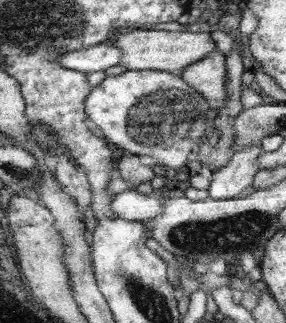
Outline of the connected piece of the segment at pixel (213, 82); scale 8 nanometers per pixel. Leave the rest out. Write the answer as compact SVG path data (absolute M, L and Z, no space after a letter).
M215 49L207 58L188 66L187 69L183 69L180 75L182 79L186 79L186 82L207 100L207 103L211 104L212 109L217 109L226 105L229 97L226 94L226 74L226 56Z

